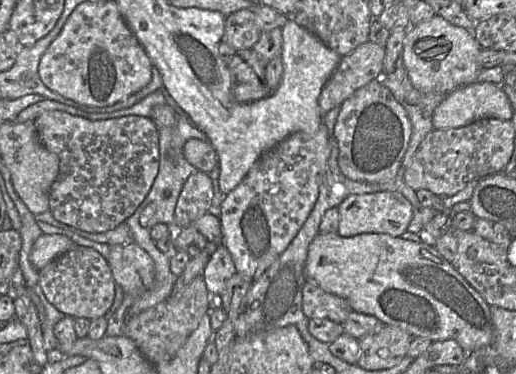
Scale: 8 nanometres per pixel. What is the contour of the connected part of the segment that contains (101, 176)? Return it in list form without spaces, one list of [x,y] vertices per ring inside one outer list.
[[[46,111],[35,118],[39,140],[59,158],[58,176],[49,194],[49,212],[73,231],[103,233],[125,222],[148,195],[159,172],[158,128],[152,119],[127,116],[89,121],[63,111]]]

